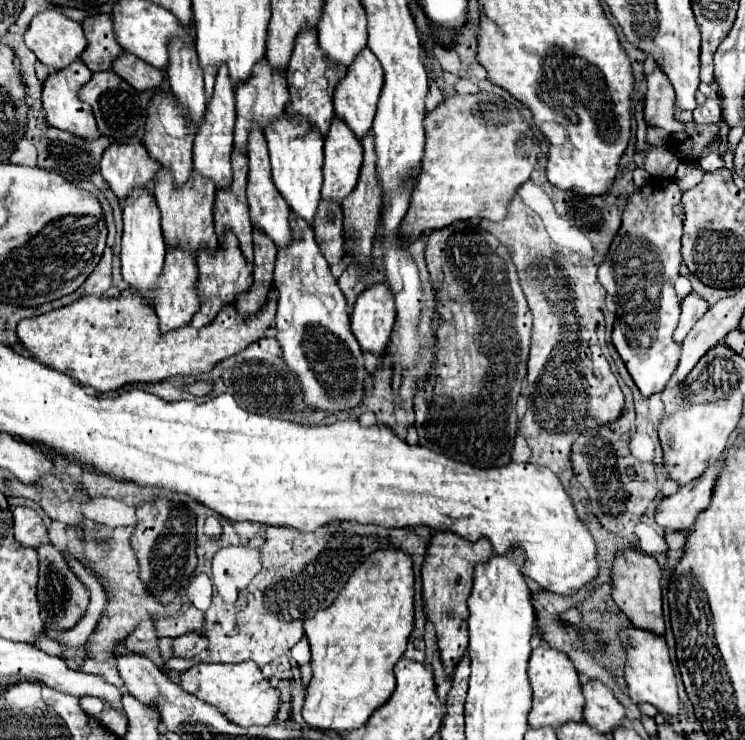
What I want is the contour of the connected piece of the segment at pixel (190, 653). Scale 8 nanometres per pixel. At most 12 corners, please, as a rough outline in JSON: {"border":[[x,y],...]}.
{"border":[[198,632],[172,642],[174,656],[210,660]]}

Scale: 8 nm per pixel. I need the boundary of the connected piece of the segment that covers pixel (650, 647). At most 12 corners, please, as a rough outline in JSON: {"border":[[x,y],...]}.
{"border":[[622,628],[624,680],[634,702],[678,714],[664,636]]}

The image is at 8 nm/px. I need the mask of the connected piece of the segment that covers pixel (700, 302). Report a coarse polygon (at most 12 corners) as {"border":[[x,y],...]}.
{"border":[[690,292],[682,314],[674,338],[678,344],[708,312],[710,304]]}

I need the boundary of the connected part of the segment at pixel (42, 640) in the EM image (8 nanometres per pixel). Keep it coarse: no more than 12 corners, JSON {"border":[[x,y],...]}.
{"border":[[49,635],[38,636],[36,647],[62,658],[61,645]]}

